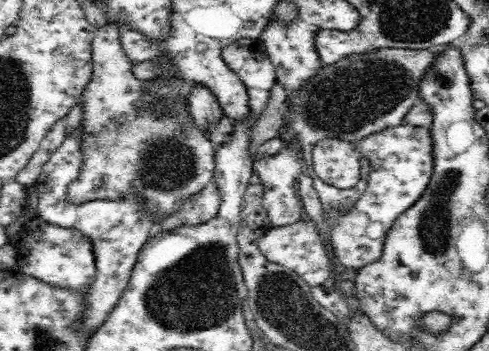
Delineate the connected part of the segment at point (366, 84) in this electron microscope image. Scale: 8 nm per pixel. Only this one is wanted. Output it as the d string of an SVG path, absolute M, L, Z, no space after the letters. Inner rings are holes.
M384 47L353 54L323 69L298 92L286 92L286 110L290 110L289 129L296 132L303 152L304 173L313 180L322 203L323 217L330 212L347 212L367 187L371 166L364 161L361 178L350 189L341 190L324 183L313 170L314 146L326 138L357 142L386 127L396 127L420 98L420 82L439 53L434 51Z

